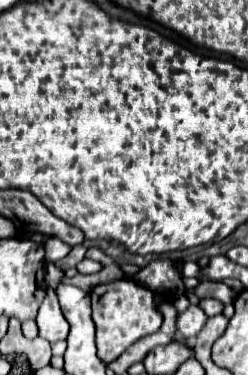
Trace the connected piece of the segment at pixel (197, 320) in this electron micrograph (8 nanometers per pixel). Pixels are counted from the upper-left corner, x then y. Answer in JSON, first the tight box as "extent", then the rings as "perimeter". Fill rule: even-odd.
{"extent":[177,305,207,341],"perimeter":[[[191,305],[187,311],[179,313],[179,319],[177,319],[177,333],[179,337],[183,337],[185,341],[191,341],[199,335],[199,331],[205,327],[207,323],[207,315],[201,307],[197,305]]]}

